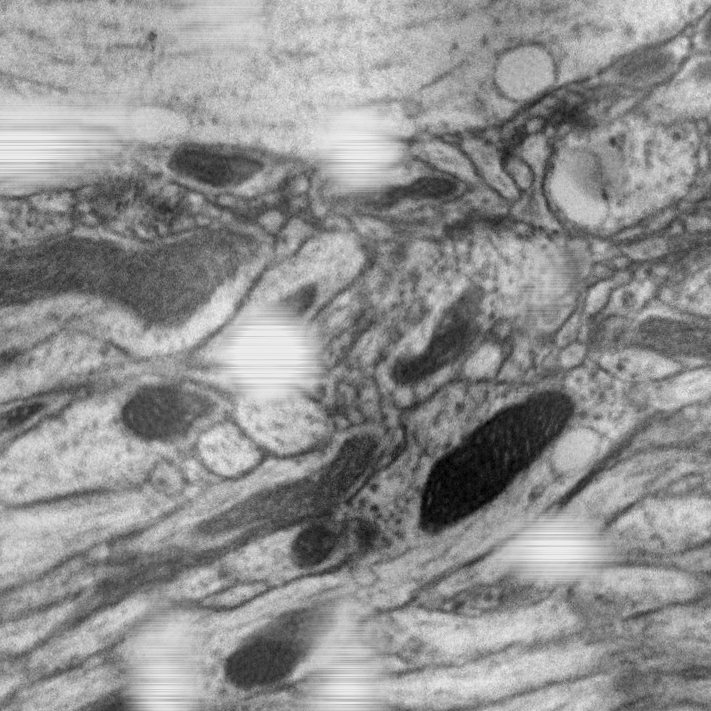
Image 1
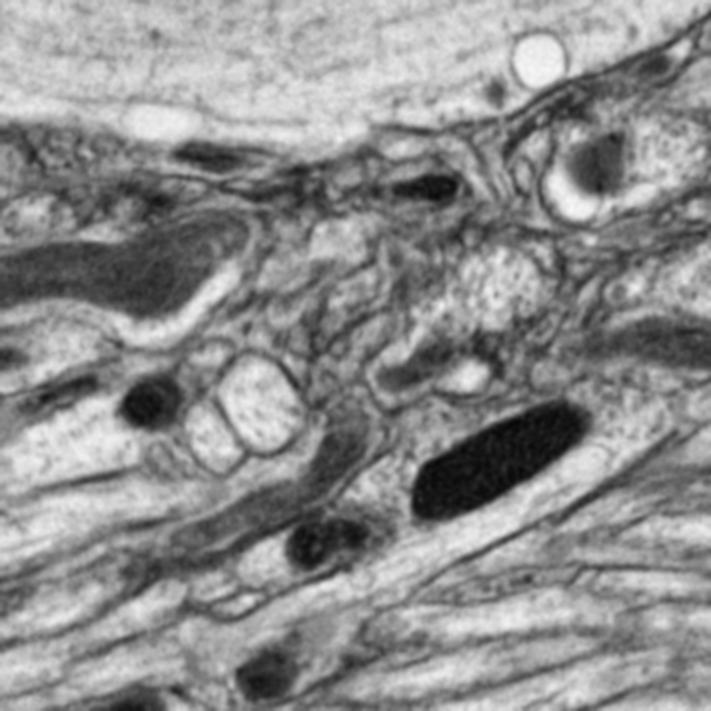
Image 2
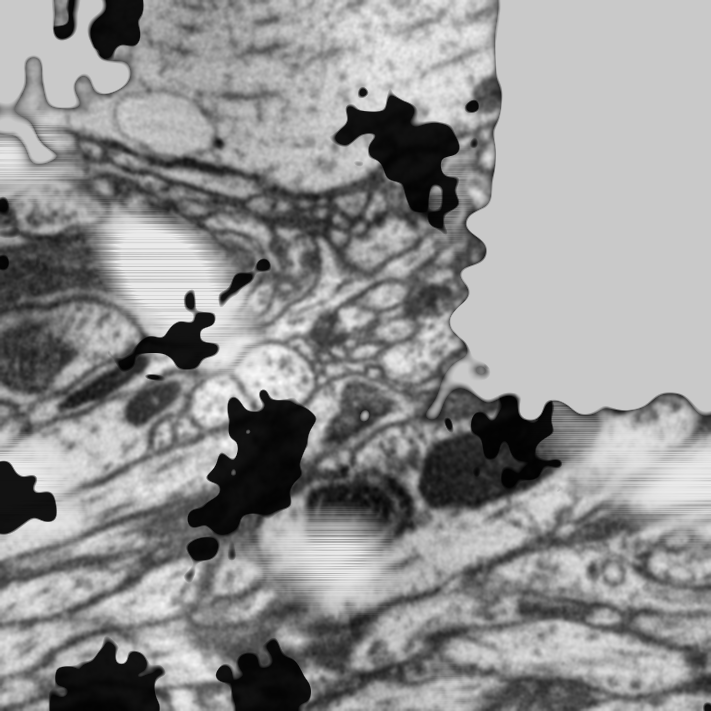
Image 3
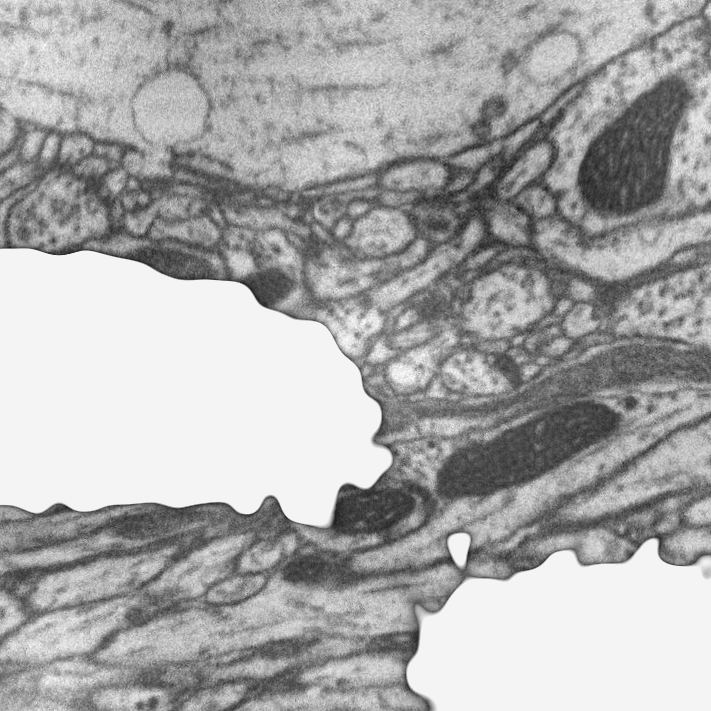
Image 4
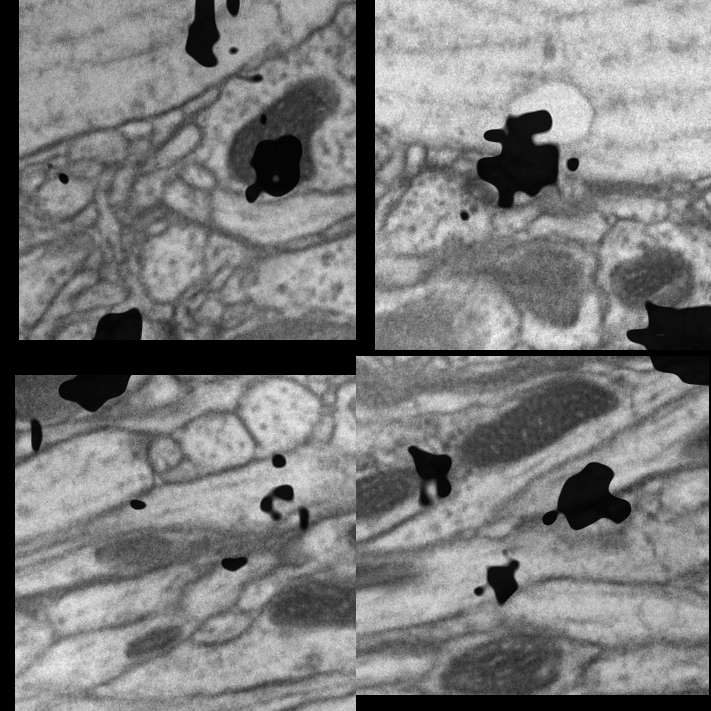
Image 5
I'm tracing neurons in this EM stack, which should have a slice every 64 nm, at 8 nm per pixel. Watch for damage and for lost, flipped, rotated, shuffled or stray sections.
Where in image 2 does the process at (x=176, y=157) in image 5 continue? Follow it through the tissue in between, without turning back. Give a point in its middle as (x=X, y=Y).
(x=538, y=146)

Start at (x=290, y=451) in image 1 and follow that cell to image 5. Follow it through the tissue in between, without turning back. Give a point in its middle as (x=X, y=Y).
(x=281, y=414)

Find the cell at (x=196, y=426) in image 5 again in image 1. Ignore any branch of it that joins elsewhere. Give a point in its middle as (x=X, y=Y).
(x=228, y=452)

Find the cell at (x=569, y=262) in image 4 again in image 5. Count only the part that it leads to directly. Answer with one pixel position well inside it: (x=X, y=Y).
(x=306, y=214)

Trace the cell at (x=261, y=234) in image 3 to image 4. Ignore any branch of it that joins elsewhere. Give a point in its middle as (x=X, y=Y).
(x=202, y=233)

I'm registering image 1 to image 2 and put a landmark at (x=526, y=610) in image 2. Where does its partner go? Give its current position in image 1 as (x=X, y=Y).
(x=529, y=620)

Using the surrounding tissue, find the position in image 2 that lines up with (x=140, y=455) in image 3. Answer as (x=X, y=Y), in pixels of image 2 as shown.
(x=134, y=462)

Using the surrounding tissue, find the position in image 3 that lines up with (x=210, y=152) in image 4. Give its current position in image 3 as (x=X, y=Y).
(x=224, y=164)

